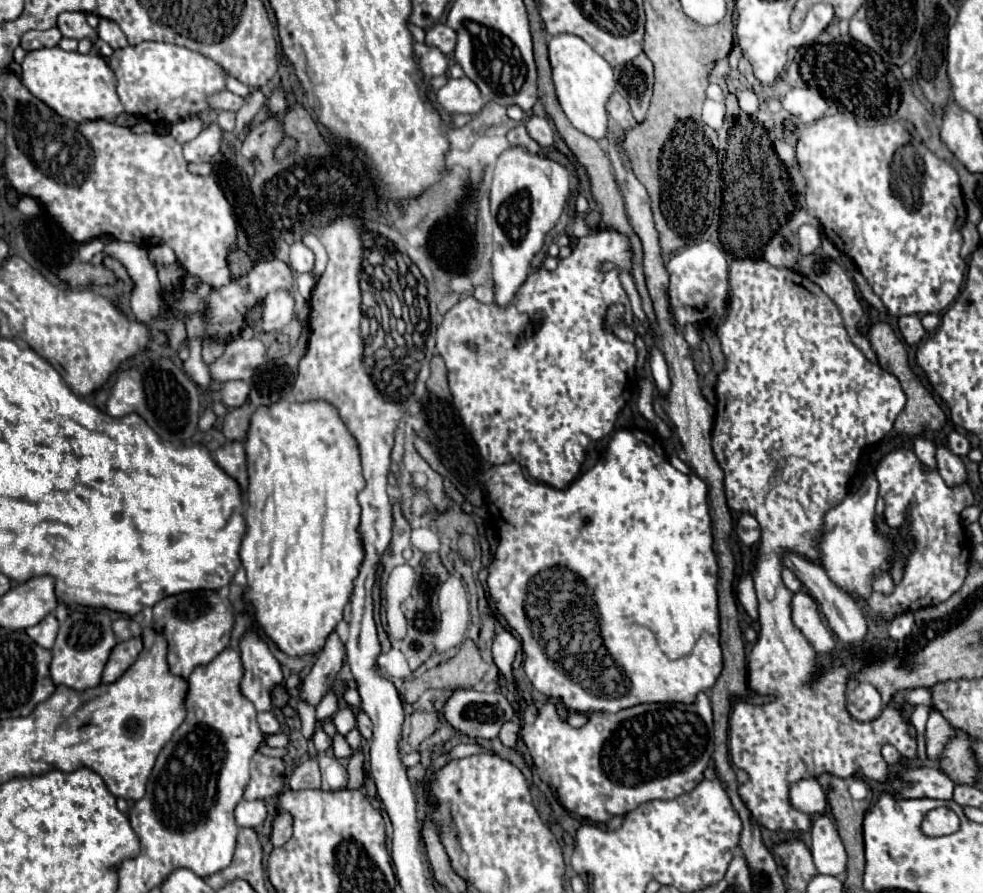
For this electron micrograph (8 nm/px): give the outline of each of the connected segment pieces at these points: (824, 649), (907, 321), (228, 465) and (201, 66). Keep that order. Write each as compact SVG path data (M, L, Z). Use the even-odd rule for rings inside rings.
M802 591L794 593L792 617L794 617L794 623L798 625L798 629L804 633L804 637L812 643L812 647L818 653L832 655L836 651L834 637L824 627L820 613L818 613L818 605L808 593L802 593Z
M902 315L902 317L898 317L898 329L900 329L900 333L902 333L902 337L904 337L904 341L908 345L920 343L922 337L926 335L918 315Z
M234 441L224 447L220 447L214 455L216 463L240 485L242 495L248 489L248 473L246 473L246 453L244 453L244 443Z
M144 41L116 49L110 57L110 69L118 77L118 97L128 115L148 121L168 119L170 123L200 115L210 109L208 97L226 91L224 69L212 59L180 45Z

